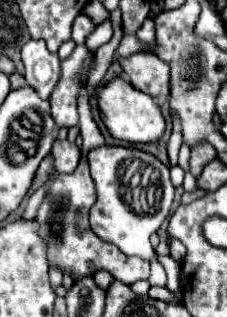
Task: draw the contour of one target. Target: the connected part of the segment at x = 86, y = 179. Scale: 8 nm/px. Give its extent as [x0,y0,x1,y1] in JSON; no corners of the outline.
[37,90,149,286]

